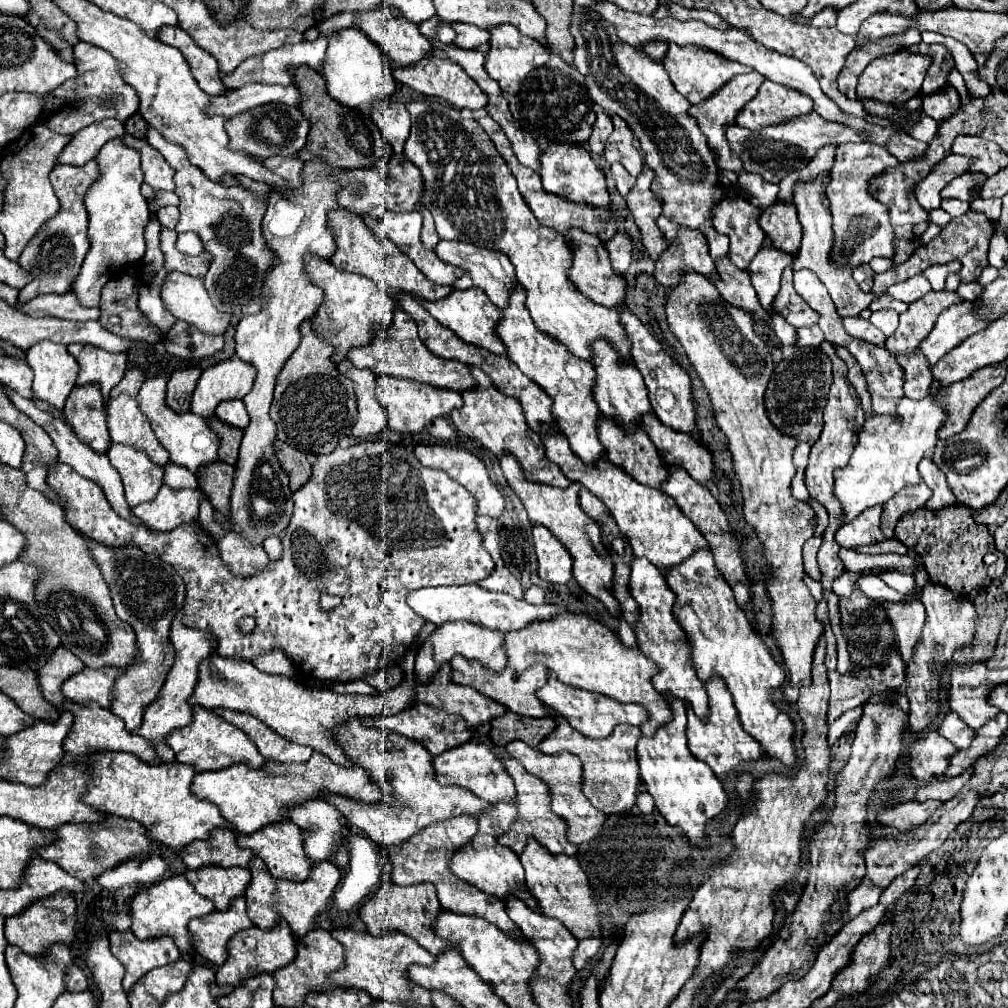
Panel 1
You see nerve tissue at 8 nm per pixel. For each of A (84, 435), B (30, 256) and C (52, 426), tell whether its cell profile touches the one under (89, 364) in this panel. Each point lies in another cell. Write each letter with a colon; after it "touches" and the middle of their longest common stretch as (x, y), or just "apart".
A: touches (97, 390)
B: apart
C: apart

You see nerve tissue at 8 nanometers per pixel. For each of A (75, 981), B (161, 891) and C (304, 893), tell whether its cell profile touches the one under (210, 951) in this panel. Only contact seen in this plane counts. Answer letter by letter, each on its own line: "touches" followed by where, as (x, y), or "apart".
A: apart
B: touches (189, 929)
C: touches (247, 911)

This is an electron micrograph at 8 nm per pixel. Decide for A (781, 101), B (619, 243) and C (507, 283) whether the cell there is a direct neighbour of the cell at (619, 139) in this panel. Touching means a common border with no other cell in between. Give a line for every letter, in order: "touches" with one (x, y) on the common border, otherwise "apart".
A: apart
B: apart
C: apart

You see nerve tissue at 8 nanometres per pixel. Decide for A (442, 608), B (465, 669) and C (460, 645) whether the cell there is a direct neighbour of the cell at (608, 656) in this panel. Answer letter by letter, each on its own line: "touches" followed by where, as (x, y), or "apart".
A: touches (533, 622)
B: touches (528, 667)
C: touches (504, 650)

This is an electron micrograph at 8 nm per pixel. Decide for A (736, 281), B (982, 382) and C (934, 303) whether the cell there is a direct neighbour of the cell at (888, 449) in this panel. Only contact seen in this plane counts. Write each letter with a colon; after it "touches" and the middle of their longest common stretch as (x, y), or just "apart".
A: apart
B: touches (945, 410)
C: touches (922, 396)

